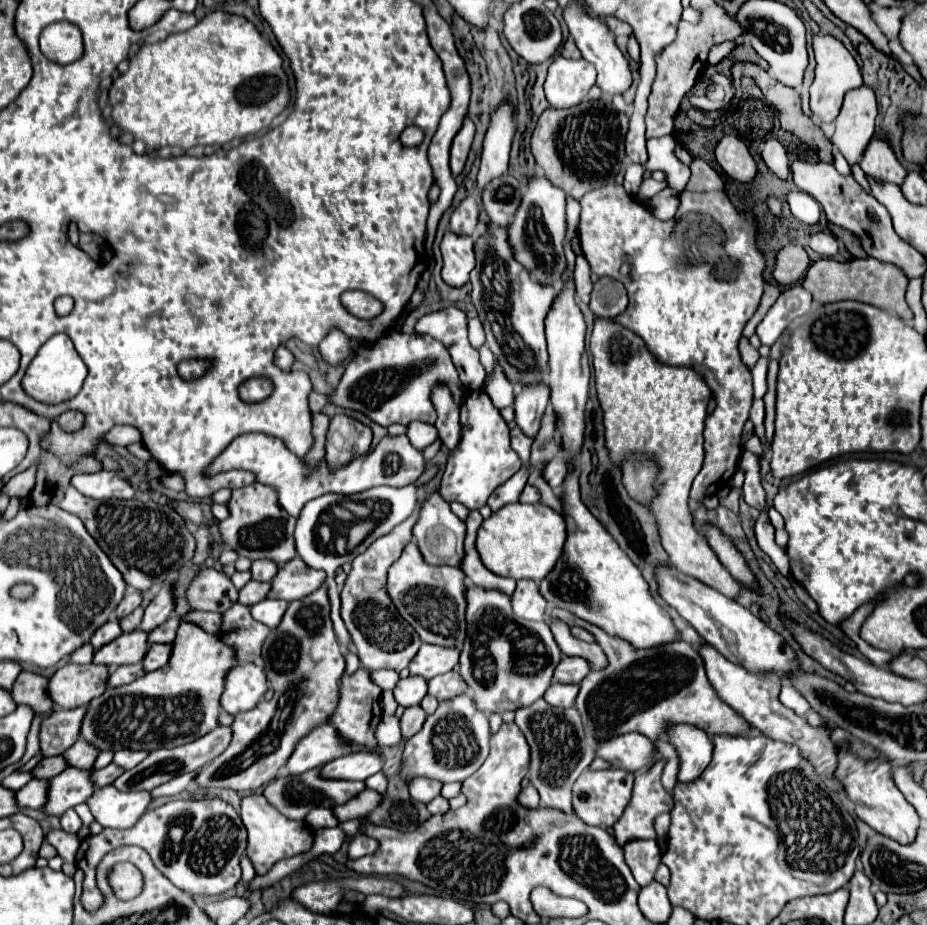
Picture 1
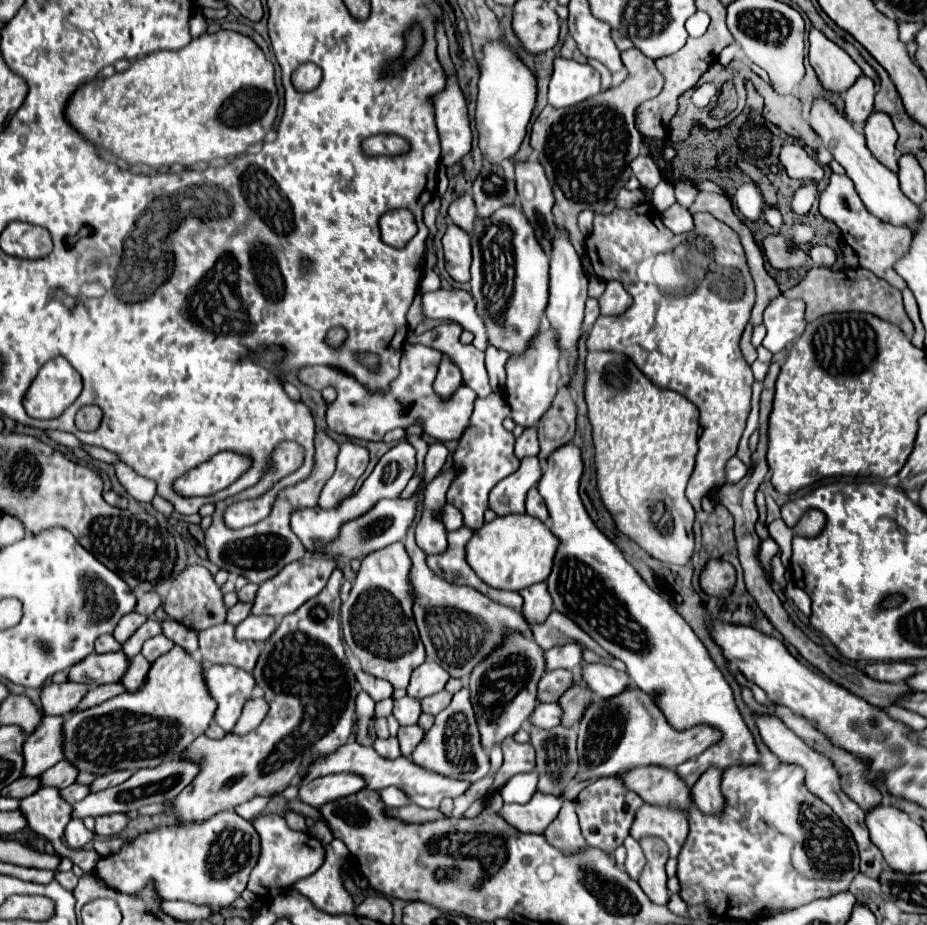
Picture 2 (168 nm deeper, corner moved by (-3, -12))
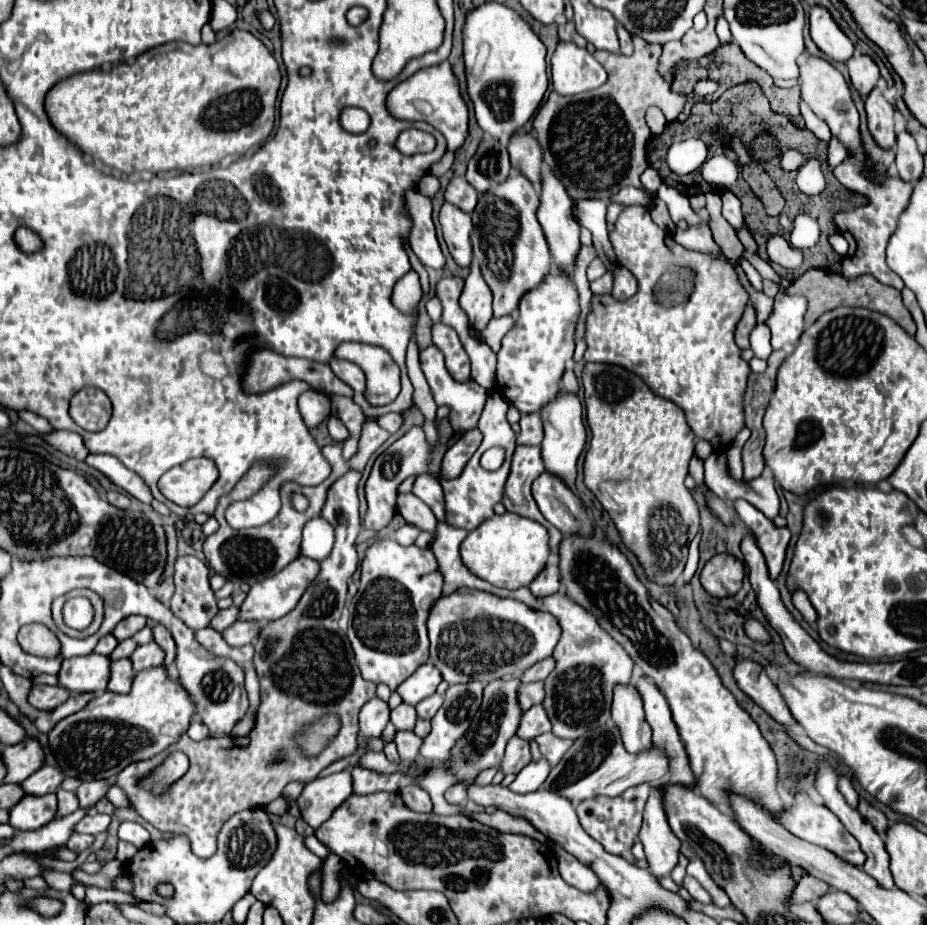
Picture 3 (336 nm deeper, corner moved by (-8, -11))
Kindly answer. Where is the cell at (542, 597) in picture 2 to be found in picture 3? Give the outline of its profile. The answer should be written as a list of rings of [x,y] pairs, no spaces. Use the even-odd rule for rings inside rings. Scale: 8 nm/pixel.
[[[547,563],[543,567],[543,571],[531,581],[529,585],[531,593],[533,595],[551,595],[553,591],[559,591],[561,589],[561,571],[559,571],[559,565],[557,563]]]

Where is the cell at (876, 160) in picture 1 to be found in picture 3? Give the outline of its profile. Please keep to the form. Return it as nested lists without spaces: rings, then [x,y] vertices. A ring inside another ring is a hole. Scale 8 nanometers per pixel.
[[[875,87],[867,97],[865,97],[865,111],[867,111],[867,121],[869,121],[869,131],[873,139],[885,147],[891,149],[895,145],[895,129],[893,129],[893,105],[883,97],[881,89]]]

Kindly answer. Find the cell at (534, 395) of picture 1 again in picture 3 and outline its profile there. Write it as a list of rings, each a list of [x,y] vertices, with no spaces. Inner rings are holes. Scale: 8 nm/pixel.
[[[551,269],[537,287],[523,293],[515,313],[515,325],[503,337],[497,353],[497,385],[503,397],[523,415],[541,411],[561,385],[561,375],[575,351],[575,325],[579,319],[579,293],[573,279],[559,269]]]

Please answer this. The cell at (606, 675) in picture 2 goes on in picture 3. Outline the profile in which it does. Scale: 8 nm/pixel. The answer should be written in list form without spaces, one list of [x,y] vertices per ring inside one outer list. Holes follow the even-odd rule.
[[[615,687],[611,717],[629,753],[641,753],[651,749],[651,727],[645,721],[643,703],[639,703],[635,687]]]

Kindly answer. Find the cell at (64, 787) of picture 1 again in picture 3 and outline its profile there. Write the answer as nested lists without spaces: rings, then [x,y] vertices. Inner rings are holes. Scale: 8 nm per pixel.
[[[47,793],[41,797],[25,795],[15,807],[11,807],[9,825],[13,829],[23,829],[23,831],[39,829],[45,823],[53,821],[55,807],[57,807],[55,793]]]

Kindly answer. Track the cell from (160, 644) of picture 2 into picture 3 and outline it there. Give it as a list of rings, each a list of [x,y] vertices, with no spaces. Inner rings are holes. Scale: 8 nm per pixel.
[[[151,641],[143,647],[137,647],[129,659],[133,663],[133,671],[137,673],[137,671],[143,671],[143,669],[163,665],[163,651],[159,651],[159,647],[155,647],[155,643]]]

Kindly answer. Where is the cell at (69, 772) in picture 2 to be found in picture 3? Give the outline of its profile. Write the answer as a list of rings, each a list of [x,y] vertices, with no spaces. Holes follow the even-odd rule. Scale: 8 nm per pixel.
[[[43,765],[41,769],[37,769],[33,775],[29,775],[23,783],[21,789],[27,795],[45,795],[45,793],[55,793],[63,781],[63,773],[57,767],[51,765]]]

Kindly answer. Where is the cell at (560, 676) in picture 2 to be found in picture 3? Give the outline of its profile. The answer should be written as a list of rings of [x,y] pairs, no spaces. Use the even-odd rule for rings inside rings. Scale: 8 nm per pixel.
[[[527,683],[523,687],[519,687],[517,691],[517,701],[519,701],[519,707],[525,711],[527,707],[531,705],[537,705],[543,701],[543,683]]]

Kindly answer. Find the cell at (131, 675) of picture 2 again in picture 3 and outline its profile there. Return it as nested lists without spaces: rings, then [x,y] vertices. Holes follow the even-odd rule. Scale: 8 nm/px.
[[[119,659],[111,663],[111,677],[107,689],[113,693],[127,693],[131,689],[131,679],[135,673],[131,671],[131,661],[129,659]]]

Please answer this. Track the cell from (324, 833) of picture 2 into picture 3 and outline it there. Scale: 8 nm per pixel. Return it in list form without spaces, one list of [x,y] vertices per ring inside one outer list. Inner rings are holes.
[[[341,771],[313,779],[303,787],[297,799],[301,819],[309,823],[313,829],[317,829],[349,795],[351,795],[351,771]]]

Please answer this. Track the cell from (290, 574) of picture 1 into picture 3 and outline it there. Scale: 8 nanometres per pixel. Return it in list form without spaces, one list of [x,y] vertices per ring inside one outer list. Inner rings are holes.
[[[299,555],[283,571],[263,579],[263,581],[259,581],[251,587],[251,591],[247,593],[245,601],[239,607],[239,619],[245,619],[245,621],[273,621],[273,619],[279,619],[279,617],[287,615],[287,611],[291,611],[291,607],[295,607],[295,603],[301,599],[303,591],[309,587],[311,579],[315,579],[317,573],[319,573],[319,563]]]

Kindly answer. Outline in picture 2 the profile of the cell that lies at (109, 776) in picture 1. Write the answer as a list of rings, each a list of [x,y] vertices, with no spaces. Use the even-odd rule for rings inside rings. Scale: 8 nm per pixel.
[[[72,784],[70,788],[62,790],[62,796],[66,796],[66,800],[70,800],[70,804],[84,800],[88,794],[90,794],[90,786],[86,786],[86,784]]]

